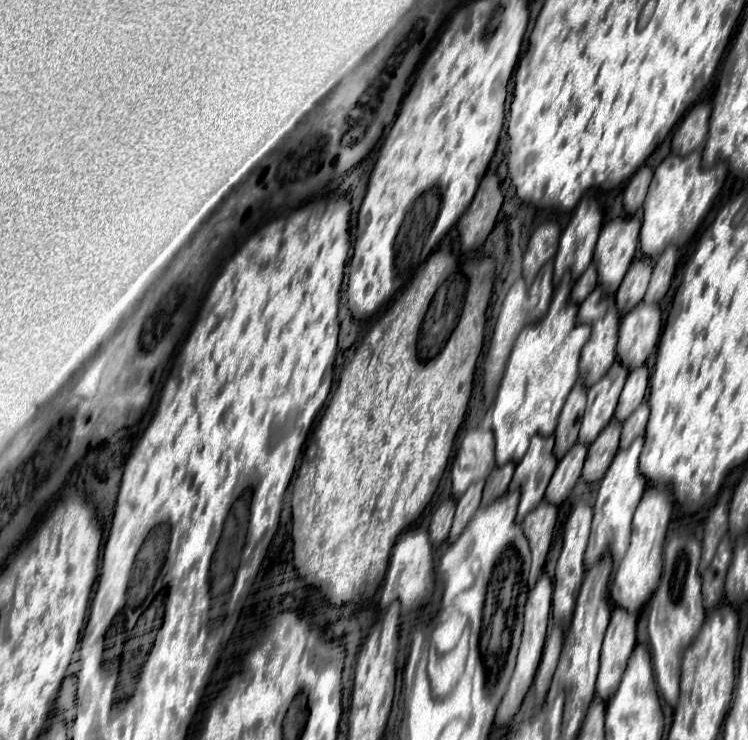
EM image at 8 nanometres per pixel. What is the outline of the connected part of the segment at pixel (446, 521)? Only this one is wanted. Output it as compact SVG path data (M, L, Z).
M454 499L444 501L432 515L432 523L430 523L430 539L434 545L442 545L448 537L450 525L452 525L452 517L454 517L454 509L456 503Z

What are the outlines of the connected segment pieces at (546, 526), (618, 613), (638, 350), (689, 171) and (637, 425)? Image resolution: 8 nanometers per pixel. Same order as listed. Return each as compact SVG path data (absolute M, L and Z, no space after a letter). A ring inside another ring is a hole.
M542 501L534 511L528 513L522 525L532 549L532 569L530 569L530 579L528 579L528 585L532 589L544 569L544 561L552 543L552 533L556 525L556 507L548 501Z
M618 607L612 611L610 625L602 645L600 673L596 683L596 695L602 701L608 701L622 681L622 673L636 645L636 621L636 613Z
M642 301L620 323L618 361L628 369L642 367L660 339L660 329L662 329L660 307L646 305Z
M701 155L666 157L654 171L654 179L644 201L644 223L640 231L640 251L650 259L658 259L670 243L679 246L691 236L699 226L712 202L718 194L721 181L724 181L728 169L725 163L716 163L713 170L701 168Z
M644 399L640 409L636 409L636 413L632 413L632 417L628 417L628 421L622 425L622 439L620 439L622 449L630 447L636 437L644 435L648 417L650 417L650 407L648 407L648 401Z

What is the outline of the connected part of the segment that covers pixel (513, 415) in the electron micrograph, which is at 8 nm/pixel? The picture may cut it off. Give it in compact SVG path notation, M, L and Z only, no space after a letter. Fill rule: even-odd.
M566 273L560 287L554 291L548 315L540 323L524 327L512 349L502 387L492 407L498 467L510 461L520 463L528 451L530 437L550 437L554 433L564 401L578 381L580 351L590 337L590 327L576 323L578 307L570 303L570 287L570 275Z

